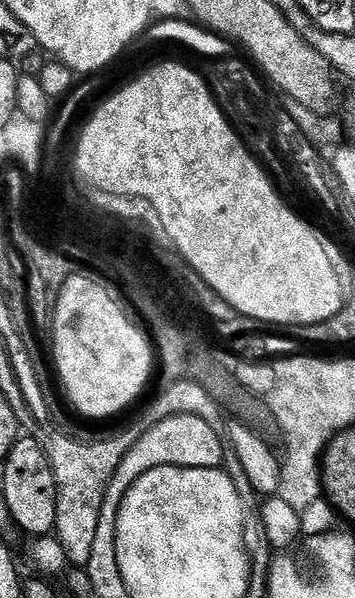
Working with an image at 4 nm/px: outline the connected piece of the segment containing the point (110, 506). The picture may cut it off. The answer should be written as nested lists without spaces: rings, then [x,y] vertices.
[[[175,414],[155,423],[139,436],[139,440],[135,441],[134,446],[123,456],[122,462],[110,480],[95,534],[117,534],[117,517],[119,508],[123,504],[123,496],[127,496],[131,484],[135,484],[135,480],[139,480],[143,472],[151,472],[151,468],[160,466],[186,466],[215,470],[222,465],[223,460],[222,438],[217,436],[215,429],[211,428],[211,425],[199,415]]]

